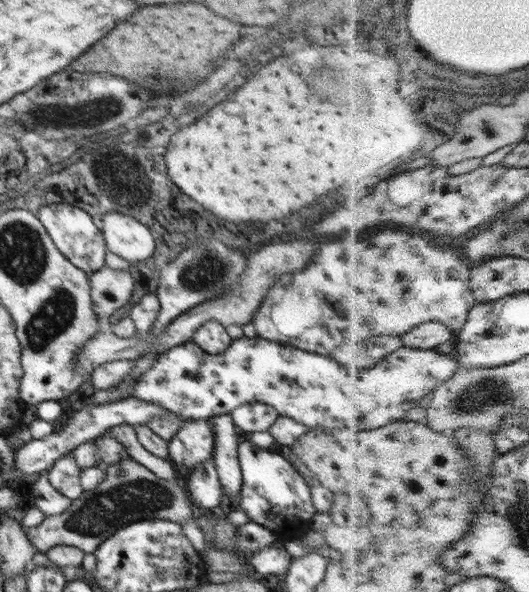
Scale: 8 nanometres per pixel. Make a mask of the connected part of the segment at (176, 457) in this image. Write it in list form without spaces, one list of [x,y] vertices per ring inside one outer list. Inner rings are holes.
[[[189,420],[181,425],[177,434],[168,442],[167,461],[175,470],[194,467],[212,457],[216,434],[208,420]]]

